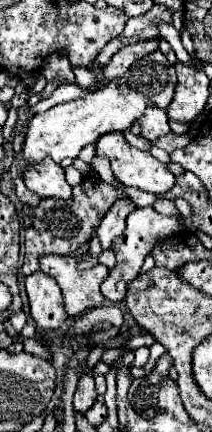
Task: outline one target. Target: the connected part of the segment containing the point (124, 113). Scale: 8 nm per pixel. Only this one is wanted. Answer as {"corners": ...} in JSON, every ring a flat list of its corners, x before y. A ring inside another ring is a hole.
{"corners":[[153,51,149,53,149,57,137,61,137,65,133,65,133,69,129,69,129,73,125,73,117,81,109,81,103,87,79,99,37,113,29,121,25,143,17,157,21,157,25,163,37,163,45,155,49,155,57,163,61,163,65,157,75,159,85,145,95,143,101,135,129,129,141,117,147,105,167,109,173,99,175,83,175,67,167,61,167,57,161,51]]}

